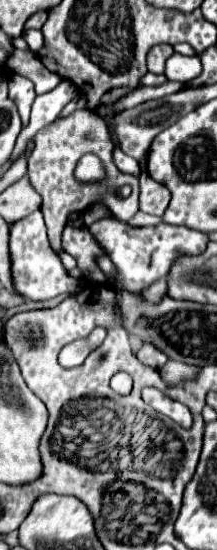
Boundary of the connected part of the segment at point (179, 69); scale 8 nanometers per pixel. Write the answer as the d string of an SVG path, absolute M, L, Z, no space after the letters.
M171 55L171 59L167 61L165 67L165 77L169 81L179 81L179 83L187 83L191 79L195 79L201 73L201 61L199 57L185 57L185 55Z

